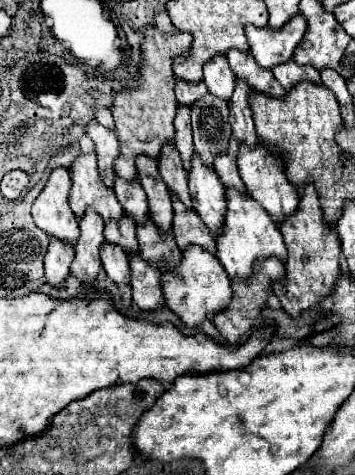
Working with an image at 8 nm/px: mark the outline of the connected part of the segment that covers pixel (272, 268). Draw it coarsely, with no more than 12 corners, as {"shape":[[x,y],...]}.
{"shape":[[275,256],[255,260],[249,278],[231,278],[233,300],[213,324],[229,344],[249,332],[283,278]]}

